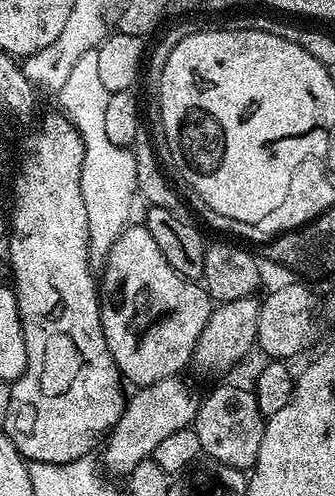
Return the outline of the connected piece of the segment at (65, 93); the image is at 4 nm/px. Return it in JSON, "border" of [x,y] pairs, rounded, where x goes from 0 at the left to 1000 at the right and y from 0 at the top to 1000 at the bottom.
{"border":[[[281,99],[257,103],[242,119],[230,121],[218,143],[209,145],[206,159],[170,185],[179,212],[173,218],[188,234],[212,246],[212,254],[236,266],[248,290],[248,335],[242,337],[236,375],[242,377],[242,401],[254,401],[254,433],[266,442],[266,490],[260,498],[272,540],[284,546],[304,544],[337,490],[367,472],[367,464],[394,444],[391,419],[400,417],[403,405],[409,407],[409,383],[415,379],[415,327],[406,310],[388,298],[343,292],[337,280],[325,280],[325,270],[313,264],[313,208],[322,194],[313,173],[301,167],[301,133],[290,129],[290,111]]]}

